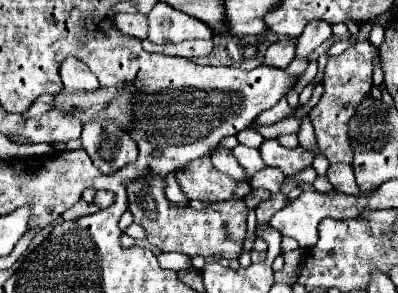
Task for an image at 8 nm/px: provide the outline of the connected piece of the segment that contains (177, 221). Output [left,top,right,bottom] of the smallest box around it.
[127,175,249,259]

